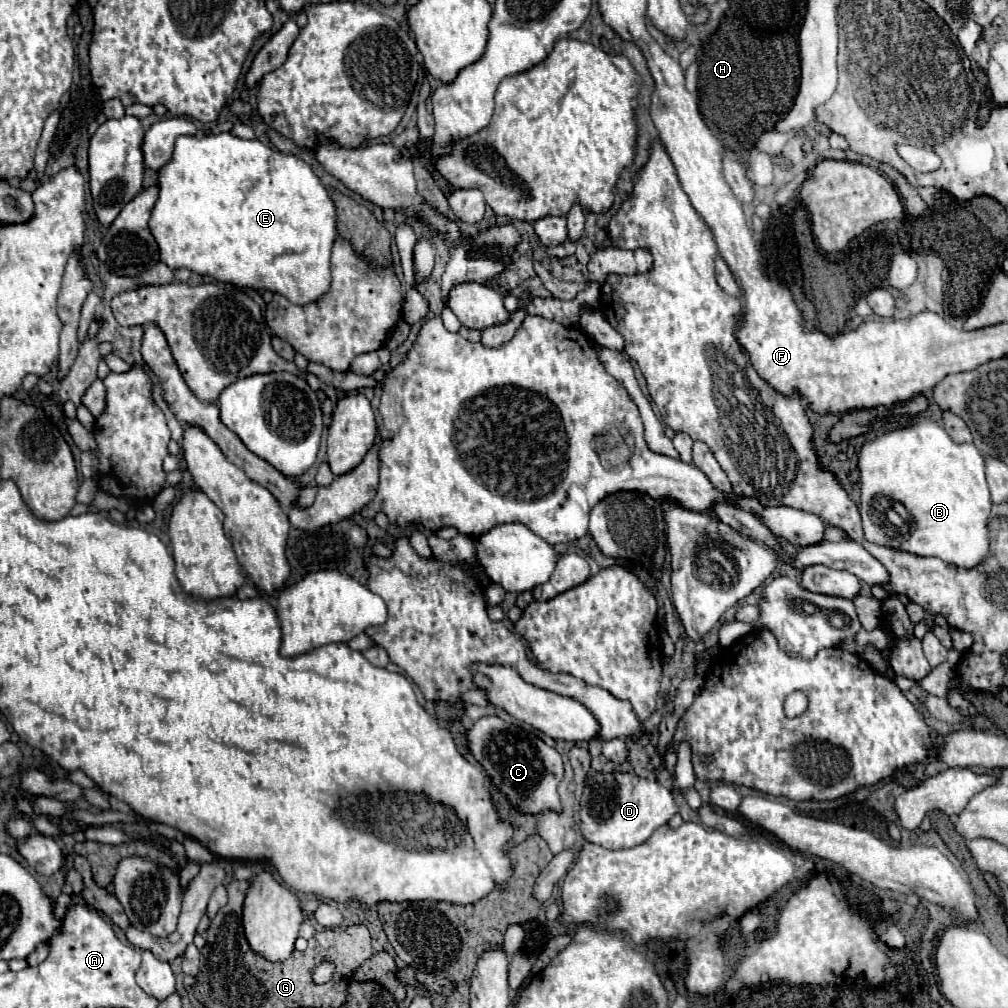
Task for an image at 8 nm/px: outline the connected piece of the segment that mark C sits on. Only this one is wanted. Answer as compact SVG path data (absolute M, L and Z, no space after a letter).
M485 716L473 724L467 732L467 740L477 762L487 770L493 784L507 794L519 812L539 814L545 810L561 810L557 784L563 778L563 760L561 754L547 746L539 736L529 734L499 716Z

